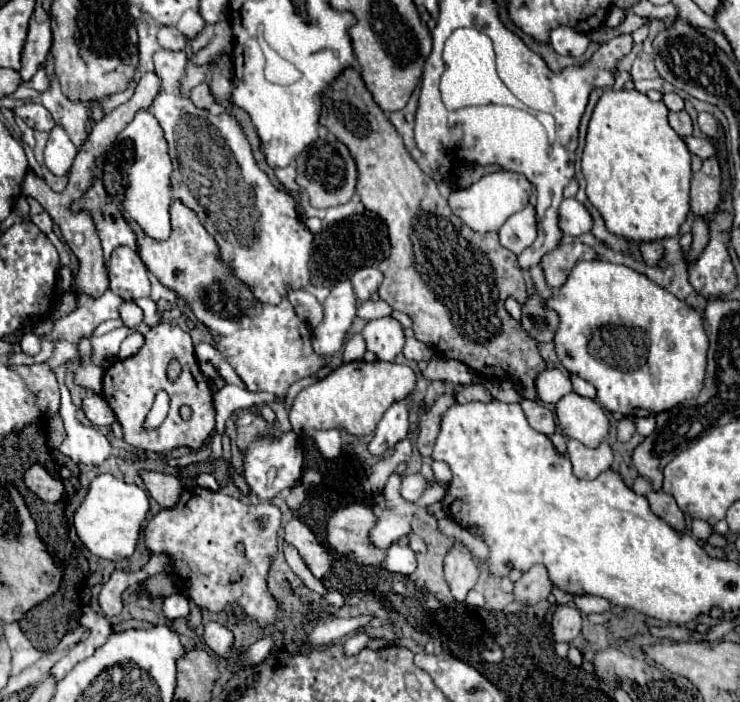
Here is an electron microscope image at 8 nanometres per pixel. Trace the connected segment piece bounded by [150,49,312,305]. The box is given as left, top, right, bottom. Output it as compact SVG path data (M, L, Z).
M160 49L154 55L156 75L160 77L160 93L150 105L152 115L160 121L166 141L168 153L172 159L172 191L182 203L186 203L200 219L204 229L214 237L220 249L220 259L228 261L236 277L246 283L258 301L278 305L288 289L302 289L310 281L308 261L312 251L312 233L302 223L296 211L296 199L286 189L274 187L270 177L258 167L250 143L230 113L214 115L206 109L198 109L192 105L188 95L182 95L182 79L186 75L186 53L184 51L166 51Z

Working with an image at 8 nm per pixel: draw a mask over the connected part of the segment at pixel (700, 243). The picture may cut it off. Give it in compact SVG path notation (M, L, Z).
M694 217L694 223L692 223L692 237L694 237L694 241L692 241L692 253L690 253L690 261L692 259L696 259L700 253L702 253L702 249L706 247L706 243L708 243L708 225L706 225L706 221L704 221L704 217Z

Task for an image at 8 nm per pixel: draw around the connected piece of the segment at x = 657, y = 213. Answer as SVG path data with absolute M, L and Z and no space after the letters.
M608 89L600 95L592 119L588 123L586 145L582 153L582 173L586 179L586 195L602 213L608 231L634 241L656 241L674 237L690 211L690 151L684 139L668 123L668 107L664 101L652 101L638 89Z

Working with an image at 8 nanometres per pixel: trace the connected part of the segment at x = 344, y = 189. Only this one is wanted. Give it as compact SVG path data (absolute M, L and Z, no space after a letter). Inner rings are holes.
M318 139L318 141L310 143L296 157L296 165L298 165L296 183L308 193L312 207L328 209L328 207L336 207L336 205L342 205L342 203L352 199L358 173L356 173L356 163L354 163L354 159L344 143Z

